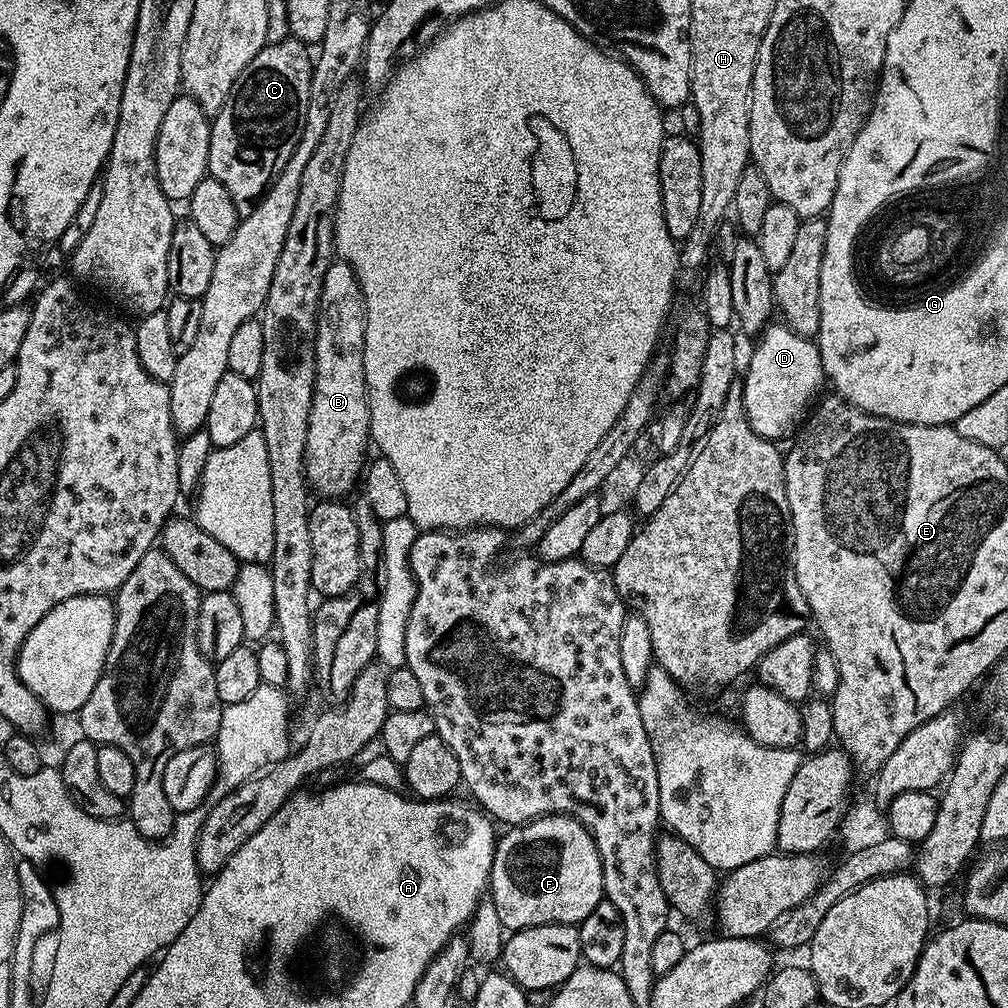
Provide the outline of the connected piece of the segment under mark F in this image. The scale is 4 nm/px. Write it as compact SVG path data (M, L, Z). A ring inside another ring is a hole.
M540 816L537 820L530 820L526 824L518 824L507 829L508 832L499 837L496 841L496 853L492 863L492 875L490 877L490 899L498 910L498 918L504 924L509 933L520 932L523 928L533 928L543 924L575 924L579 925L580 921L598 906L604 899L604 879L602 878L602 864L600 855L594 846L594 838L586 831L583 824L574 816Z

